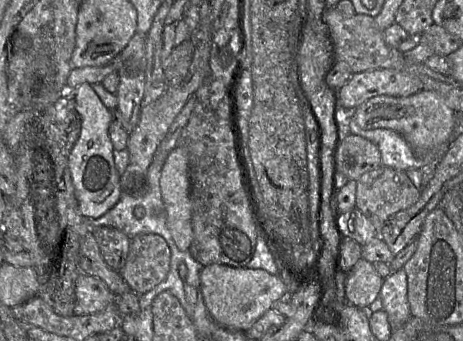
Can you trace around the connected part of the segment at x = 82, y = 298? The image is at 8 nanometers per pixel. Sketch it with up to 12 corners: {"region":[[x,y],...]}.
{"region":[[98,278],[75,283],[73,316],[94,314],[117,297]]}

